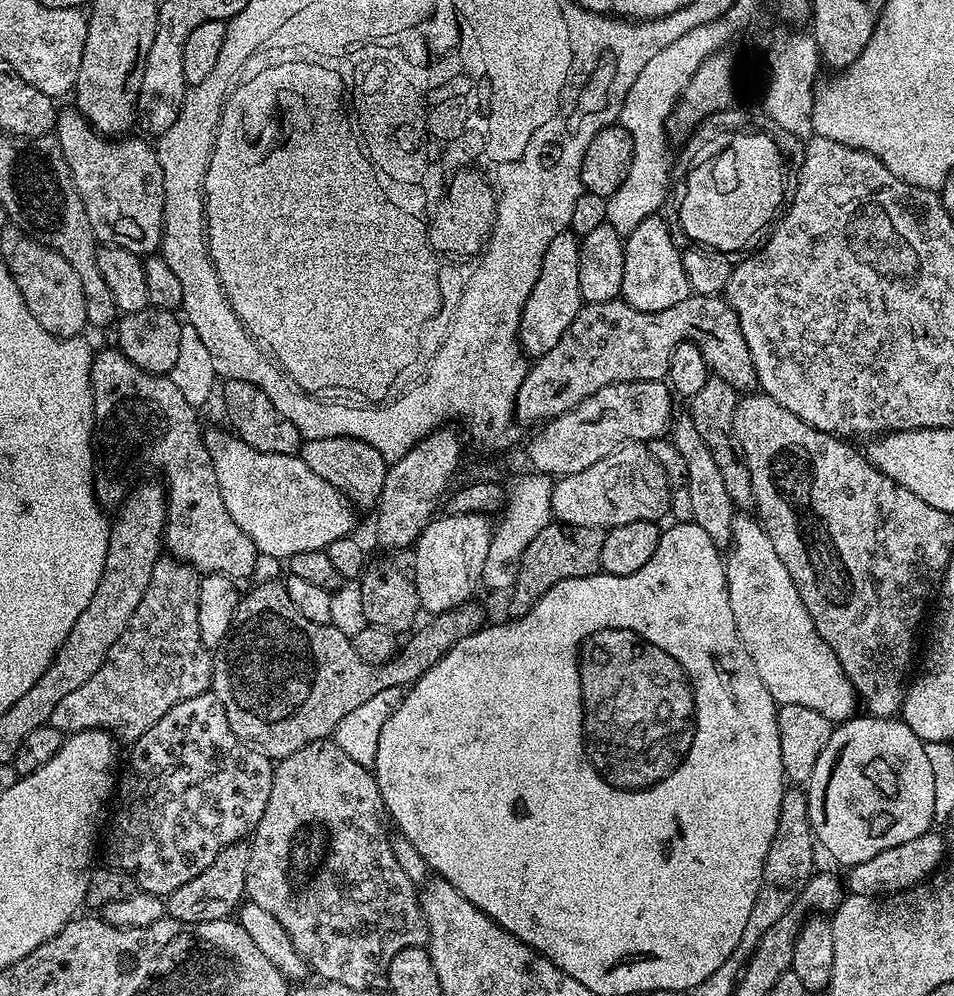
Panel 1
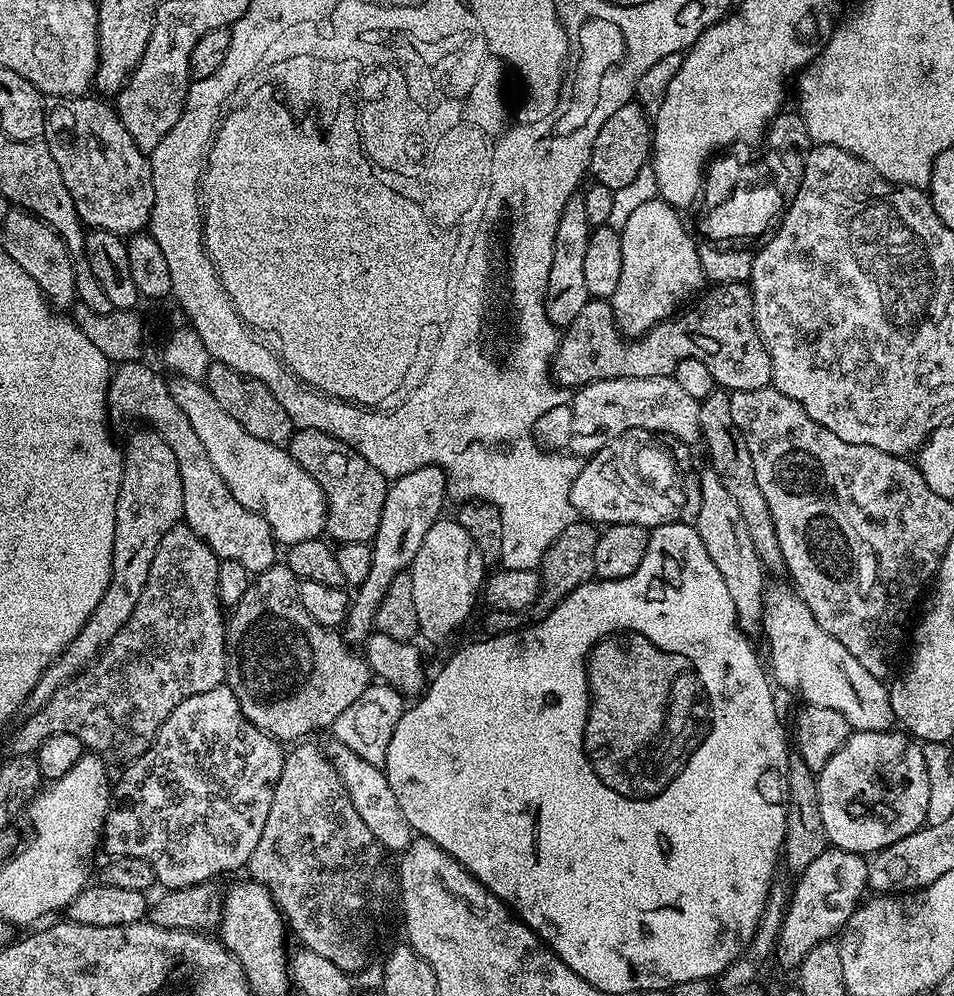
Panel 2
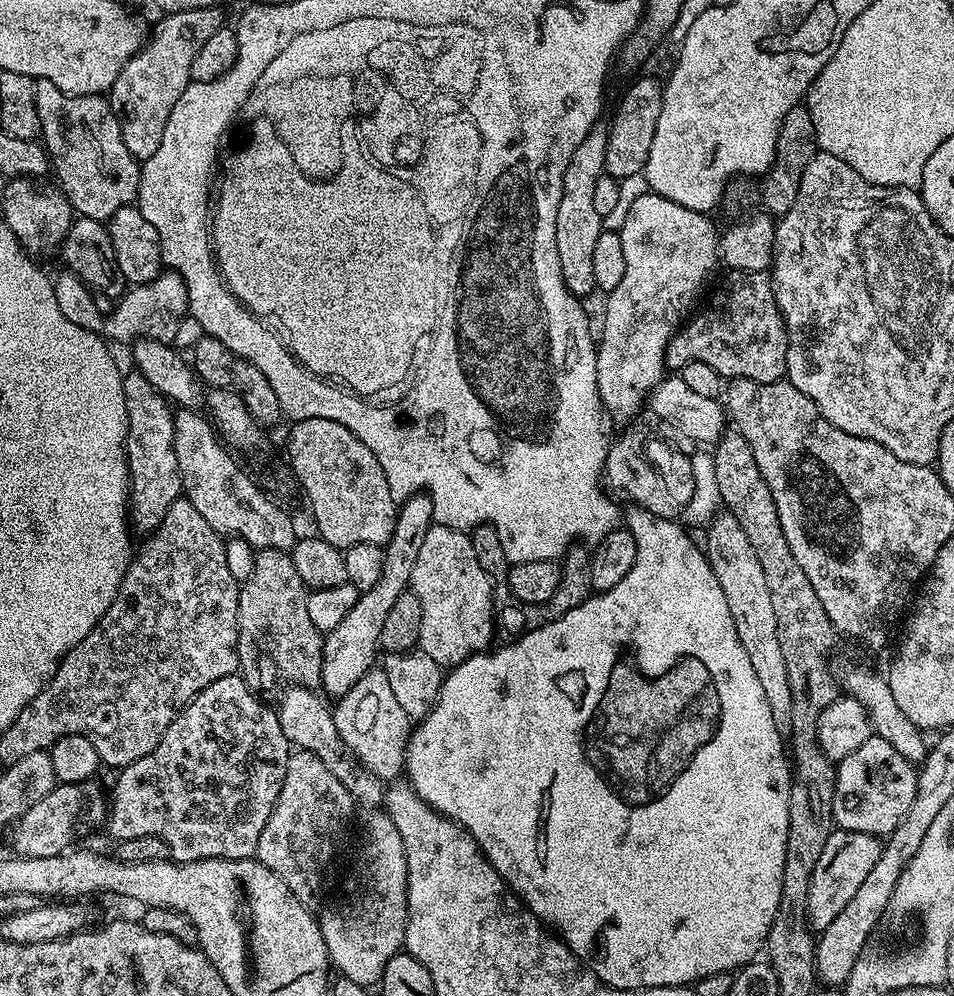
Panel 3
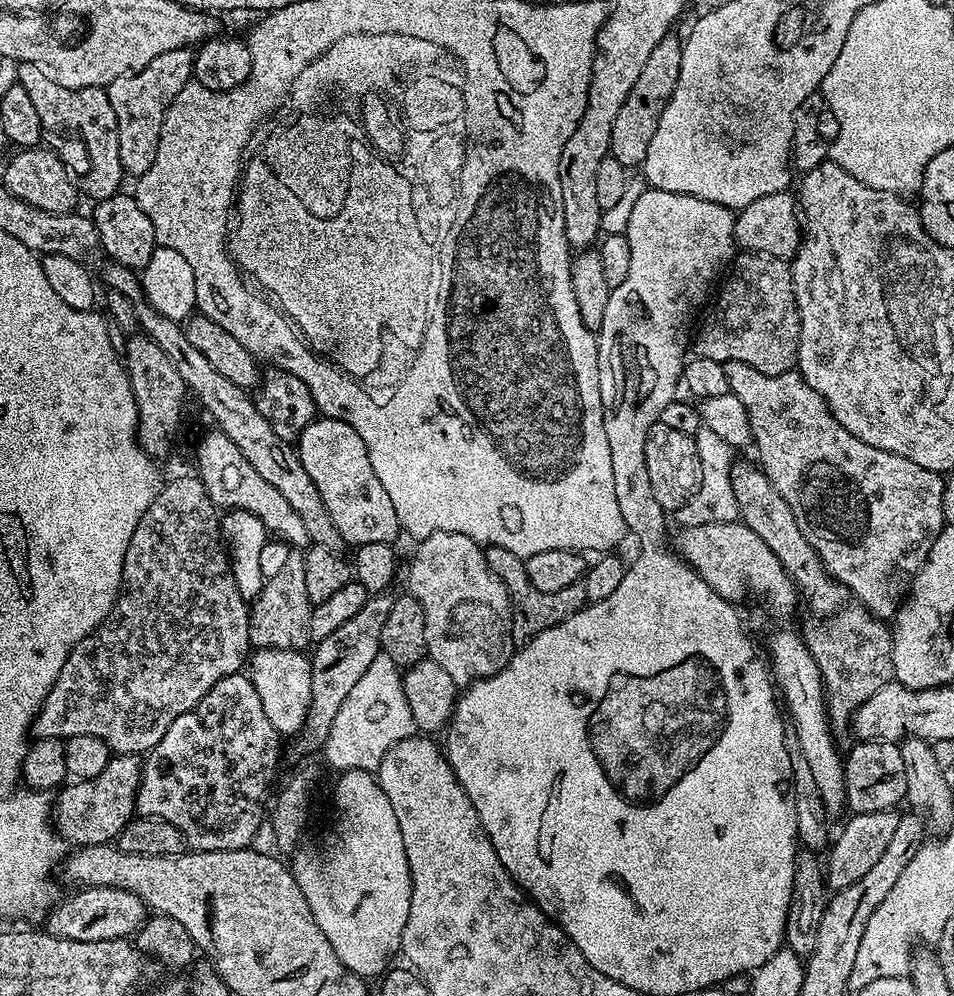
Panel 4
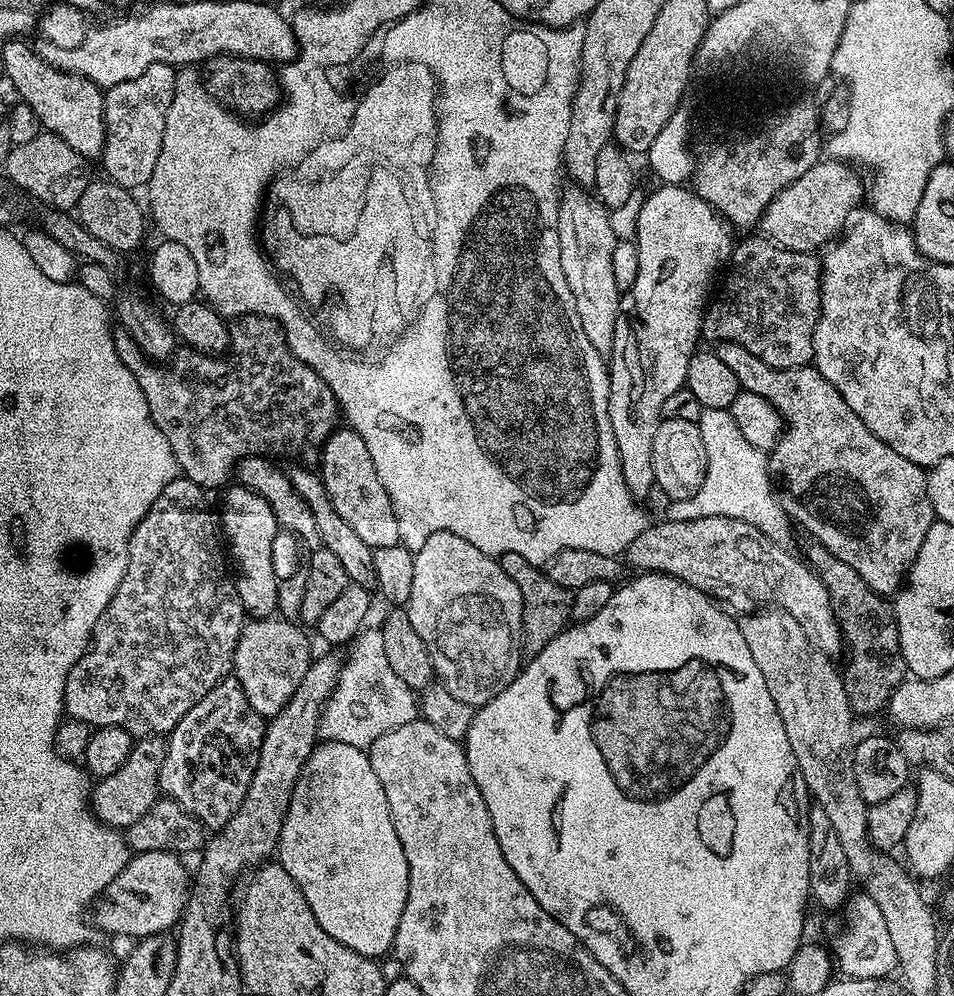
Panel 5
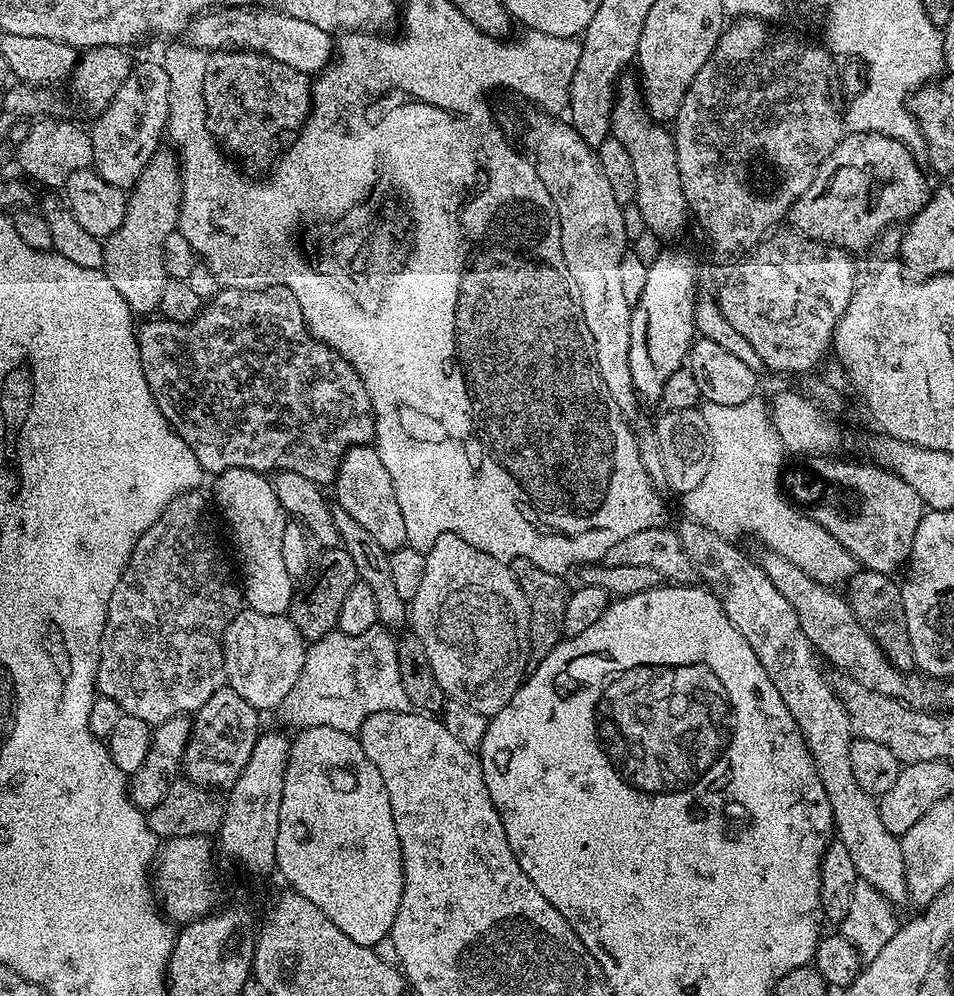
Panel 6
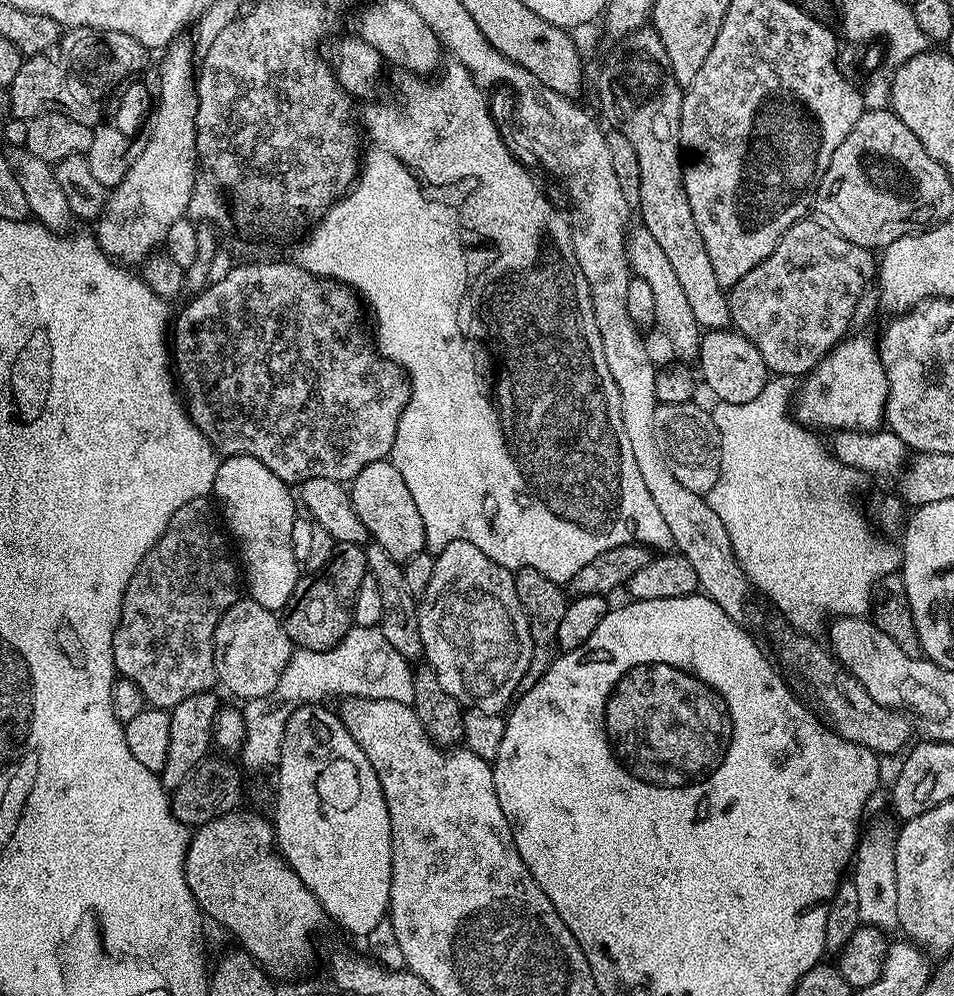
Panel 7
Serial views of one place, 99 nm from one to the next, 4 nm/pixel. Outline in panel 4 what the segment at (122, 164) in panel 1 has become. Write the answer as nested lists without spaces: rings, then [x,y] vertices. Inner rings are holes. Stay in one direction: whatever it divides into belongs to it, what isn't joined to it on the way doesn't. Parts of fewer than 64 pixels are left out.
[[[17,63],[15,65],[15,83],[26,90],[30,102],[34,105],[34,111],[38,113],[42,121],[44,131],[43,143],[47,145],[73,177],[78,181],[78,188],[92,199],[92,202],[99,202],[117,195],[121,191],[120,183],[126,180],[126,173],[122,166],[122,160],[118,158],[118,118],[114,118],[114,106],[110,106],[110,98],[107,91],[102,88],[67,88],[58,86],[38,66],[33,64]]]

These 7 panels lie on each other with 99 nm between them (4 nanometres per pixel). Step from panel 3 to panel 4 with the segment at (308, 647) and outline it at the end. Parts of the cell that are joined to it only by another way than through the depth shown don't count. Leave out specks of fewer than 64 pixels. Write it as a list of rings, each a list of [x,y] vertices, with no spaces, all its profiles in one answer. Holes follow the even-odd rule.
[[[292,550],[289,553],[277,566],[276,573],[273,576],[271,573],[265,579],[262,590],[251,601],[248,610],[248,638],[257,649],[281,648],[290,651],[309,647],[308,627],[314,605],[310,602],[310,594],[306,594],[304,552]]]

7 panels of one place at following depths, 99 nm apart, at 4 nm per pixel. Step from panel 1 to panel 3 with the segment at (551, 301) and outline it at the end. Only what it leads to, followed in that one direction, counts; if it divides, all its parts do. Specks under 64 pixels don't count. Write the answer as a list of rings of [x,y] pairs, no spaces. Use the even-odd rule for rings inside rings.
[[[598,122],[588,131],[588,136],[578,142],[578,150],[562,174],[562,198],[558,202],[556,219],[556,241],[558,242],[558,263],[562,266],[562,278],[569,292],[577,298],[585,298],[594,292],[594,246],[598,243],[598,234],[602,231],[602,218],[594,207],[594,186],[598,178],[605,175],[606,142],[608,130]]]

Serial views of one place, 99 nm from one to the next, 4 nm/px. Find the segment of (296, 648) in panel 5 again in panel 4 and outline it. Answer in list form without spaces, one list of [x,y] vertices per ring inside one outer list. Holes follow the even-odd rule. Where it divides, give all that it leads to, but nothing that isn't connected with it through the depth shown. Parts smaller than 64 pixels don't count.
[[[281,648],[257,649],[248,662],[248,677],[262,700],[266,718],[282,736],[299,733],[305,722],[310,704],[312,662],[301,649],[290,651]]]

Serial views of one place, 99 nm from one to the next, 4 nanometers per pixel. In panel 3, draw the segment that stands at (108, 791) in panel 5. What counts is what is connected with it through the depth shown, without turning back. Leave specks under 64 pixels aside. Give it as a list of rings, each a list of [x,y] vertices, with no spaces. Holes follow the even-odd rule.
[[[57,783],[46,798],[41,798],[39,802],[34,802],[30,810],[20,817],[15,825],[16,837],[12,844],[16,847],[15,855],[20,858],[46,858],[47,856],[58,856],[69,847],[72,840],[72,820],[79,816],[84,816],[88,824],[103,825],[106,820],[106,800],[100,797],[100,792],[96,788],[89,787],[88,793],[85,785],[82,784],[62,784]]]

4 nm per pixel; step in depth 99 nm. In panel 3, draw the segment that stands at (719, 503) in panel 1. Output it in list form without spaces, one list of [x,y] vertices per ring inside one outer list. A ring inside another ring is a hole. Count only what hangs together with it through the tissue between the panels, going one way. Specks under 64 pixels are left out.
[[[717,511],[711,524],[707,525],[706,532],[708,564],[714,570],[714,578],[718,578],[718,586],[722,586],[722,594],[726,594],[726,606],[730,606],[734,630],[738,630],[738,642],[742,642],[746,655],[750,657],[750,666],[754,666],[754,674],[758,674],[758,682],[762,685],[766,702],[770,705],[770,714],[774,717],[774,726],[778,726],[778,734],[788,738],[792,701],[790,678],[786,674],[782,642],[778,642],[778,622],[774,619],[774,605],[766,586],[766,574],[758,563],[758,554],[754,554],[754,546],[750,546],[750,538],[746,538],[742,526],[738,526],[738,518],[734,518],[732,512]]]

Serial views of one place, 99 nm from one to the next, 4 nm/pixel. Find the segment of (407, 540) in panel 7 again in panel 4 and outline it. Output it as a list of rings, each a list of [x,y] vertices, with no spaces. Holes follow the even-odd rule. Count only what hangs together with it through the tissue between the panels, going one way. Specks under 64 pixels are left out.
[[[314,419],[306,430],[302,430],[298,451],[302,466],[306,466],[306,474],[310,474],[318,494],[322,494],[326,514],[330,514],[330,522],[334,522],[334,530],[338,530],[345,545],[391,545],[395,536],[401,535],[398,514],[394,514],[394,502],[390,502],[390,494],[386,494],[382,482],[378,482],[378,474],[374,474],[374,466],[370,466],[366,442],[358,438],[358,430],[354,430],[354,426],[341,420]]]

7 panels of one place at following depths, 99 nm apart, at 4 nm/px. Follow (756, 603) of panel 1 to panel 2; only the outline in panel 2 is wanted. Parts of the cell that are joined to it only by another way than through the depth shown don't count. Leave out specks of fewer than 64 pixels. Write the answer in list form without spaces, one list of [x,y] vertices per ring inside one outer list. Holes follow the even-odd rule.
[[[769,583],[764,590],[764,623],[762,625],[762,636],[768,639],[768,660],[766,656],[766,664],[770,669],[771,679],[775,681],[777,685],[780,683],[782,687],[789,688],[792,692],[797,692],[797,694],[801,696],[801,701],[803,701],[804,704],[826,706],[826,710],[838,710],[838,714],[842,714],[842,718],[846,718],[849,729],[857,732],[889,731],[889,729],[897,723],[896,715],[894,714],[892,703],[890,702],[889,685],[885,683],[881,677],[870,674],[870,670],[866,670],[866,666],[862,666],[862,662],[858,662],[858,658],[854,658],[854,654],[850,654],[850,650],[846,650],[846,646],[842,646],[842,642],[838,642],[838,638],[834,638],[834,634],[826,634],[826,630],[822,630],[822,626],[818,626],[814,614],[810,614],[810,610],[806,606],[804,599],[802,599],[801,596],[797,596],[795,591],[793,591],[787,583],[784,584]]]

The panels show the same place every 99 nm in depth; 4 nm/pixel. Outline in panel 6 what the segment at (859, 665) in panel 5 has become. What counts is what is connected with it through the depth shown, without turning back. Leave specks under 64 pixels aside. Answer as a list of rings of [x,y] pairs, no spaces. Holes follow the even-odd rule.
[[[858,570],[846,582],[846,599],[852,607],[854,618],[878,642],[878,646],[888,656],[888,661],[899,672],[911,672],[916,668],[914,646],[910,646],[910,630],[906,630],[906,610],[902,606],[901,585],[892,581],[887,572]]]

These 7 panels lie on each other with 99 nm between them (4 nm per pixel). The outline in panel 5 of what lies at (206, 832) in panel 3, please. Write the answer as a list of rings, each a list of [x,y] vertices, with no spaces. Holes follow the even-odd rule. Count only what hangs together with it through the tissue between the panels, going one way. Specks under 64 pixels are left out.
[[[235,678],[221,680],[220,683],[214,685],[210,690],[210,694],[206,694],[206,698],[202,698],[202,702],[198,702],[198,706],[194,706],[190,710],[186,710],[186,714],[174,725],[172,731],[166,736],[166,758],[162,758],[162,770],[160,771],[160,791],[165,797],[174,802],[178,802],[178,806],[182,806],[182,810],[186,810],[194,819],[199,820],[208,830],[219,830],[226,826],[226,822],[230,822],[230,818],[234,818],[234,814],[238,810],[238,806],[242,806],[242,798],[246,798],[246,790],[250,786],[250,778],[254,774],[254,770],[258,766],[258,754],[262,750],[262,738],[264,737],[265,717],[254,710],[250,706],[250,701],[243,693],[243,688]]]

